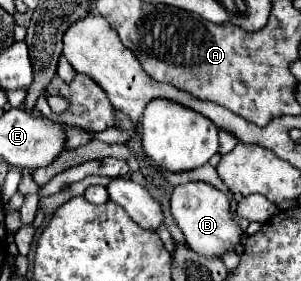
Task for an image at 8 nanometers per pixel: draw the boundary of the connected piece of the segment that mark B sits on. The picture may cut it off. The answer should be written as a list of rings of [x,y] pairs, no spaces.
[[[189,182],[185,186],[175,186],[171,192],[171,212],[177,226],[183,230],[187,246],[207,258],[223,258],[227,252],[235,252],[241,246],[245,230],[235,222],[229,200],[217,188],[205,182]]]

